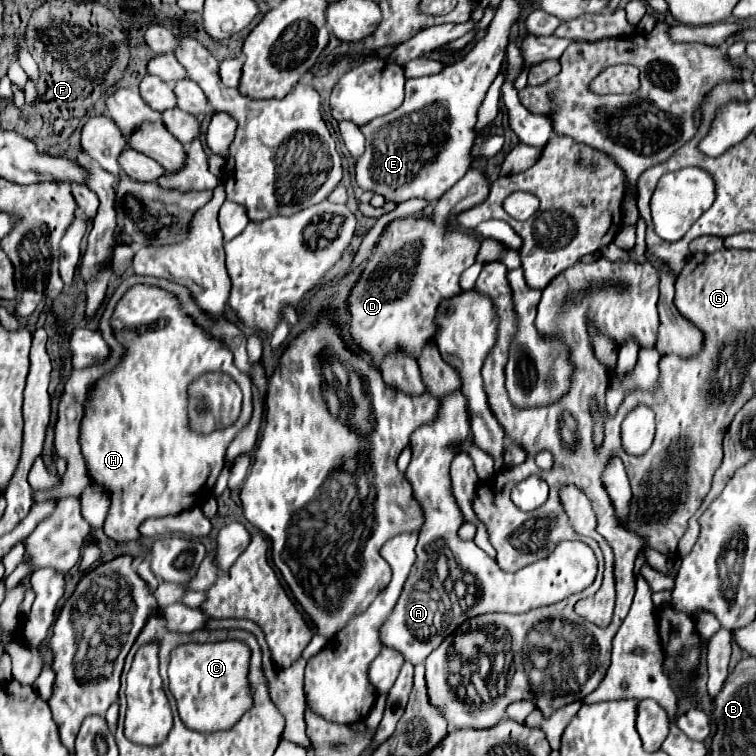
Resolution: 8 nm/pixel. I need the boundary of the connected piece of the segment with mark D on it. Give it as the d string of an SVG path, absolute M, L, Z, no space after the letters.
M469 169L463 179L459 179L459 183L437 201L433 219L415 215L407 217L407 239L403 237L403 219L395 219L385 227L377 249L365 263L361 279L349 297L351 337L363 351L373 355L375 367L379 367L385 353L393 347L403 347L419 357L423 345L429 343L435 333L435 309L443 299L461 293L459 277L475 263L481 238L469 231L447 231L445 223L483 203L489 195L489 187L491 183L483 169Z

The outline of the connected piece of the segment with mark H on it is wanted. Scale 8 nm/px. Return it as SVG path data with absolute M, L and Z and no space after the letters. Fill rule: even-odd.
M133 285L125 291L121 301L117 303L111 315L111 329L115 339L123 345L125 353L115 369L101 379L97 379L85 395L83 403L83 419L79 425L79 445L89 469L89 477L93 485L99 485L111 493L111 505L107 511L107 519L103 531L107 537L115 541L131 541L139 539L137 527L151 517L177 515L187 507L195 507L203 503L225 465L225 451L233 437L249 423L253 413L251 401L251 381L243 371L233 365L233 355L221 339L215 339L209 331L199 327L191 315L187 315L181 307L181 301L175 293L155 287L155 285ZM207 371L223 371L229 373L243 391L243 409L235 425L213 431L209 437L197 435L187 427L187 385Z

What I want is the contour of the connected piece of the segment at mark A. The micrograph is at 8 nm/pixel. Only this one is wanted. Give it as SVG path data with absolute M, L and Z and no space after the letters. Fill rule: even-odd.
M461 391L439 397L439 415L435 415L435 423L417 427L411 433L409 445L413 455L405 477L413 487L415 501L423 507L425 521L419 529L419 543L415 549L417 561L401 591L395 611L391 611L387 623L383 623L383 631L379 631L379 639L383 639L385 647L403 653L403 657L413 665L423 663L425 657L469 617L493 611L527 613L537 607L553 605L587 589L597 575L597 559L591 547L581 541L561 541L549 557L539 559L517 573L505 573L499 569L495 559L487 557L473 541L461 541L457 537L461 513L451 495L449 463L455 457L451 445L467 437L469 421ZM451 559L455 559L455 563L447 565L445 571L445 563L439 561ZM453 565L457 567L455 571L451 571Z

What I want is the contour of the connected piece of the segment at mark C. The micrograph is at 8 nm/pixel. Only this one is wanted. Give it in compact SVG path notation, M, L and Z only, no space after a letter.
M239 641L189 643L177 647L170 656L169 689L184 725L201 733L233 727L237 719L251 707L247 671L249 649Z

